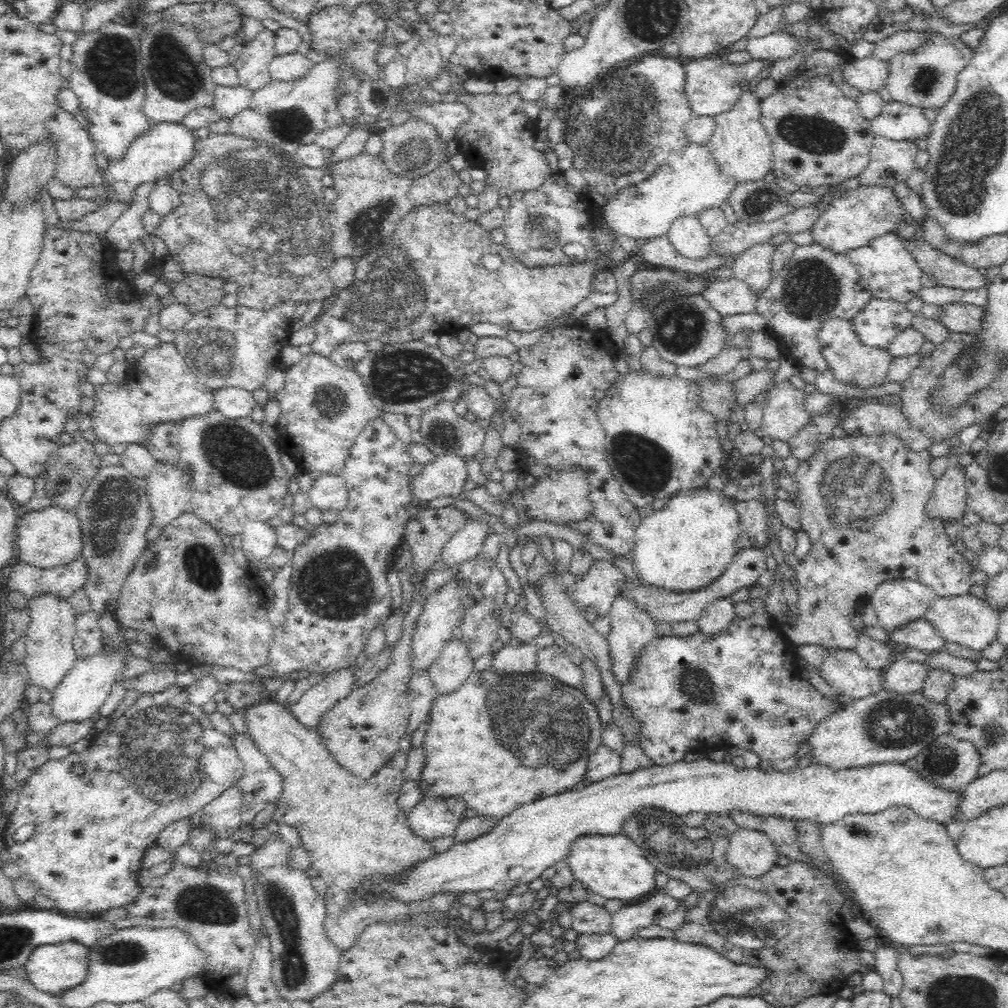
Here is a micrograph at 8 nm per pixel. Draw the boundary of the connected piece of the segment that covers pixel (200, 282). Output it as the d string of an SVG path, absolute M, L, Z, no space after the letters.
M182 273L185 275L183 281L174 288L169 283L169 291L173 290L174 303L180 303L188 308L188 312L194 314L201 310L220 305L222 298L226 295L222 290L227 280L223 278L210 278L195 273Z

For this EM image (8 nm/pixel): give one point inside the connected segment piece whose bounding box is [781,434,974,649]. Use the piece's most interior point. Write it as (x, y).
(863, 499)

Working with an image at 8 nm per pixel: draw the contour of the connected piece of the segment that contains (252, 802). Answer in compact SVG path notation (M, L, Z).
M235 732L232 740L244 765L242 776L212 802L189 817L192 826L212 831L216 839L231 837L240 826L253 824L254 816L269 804L275 804L283 791L283 778L270 764L267 756L258 750L250 736Z

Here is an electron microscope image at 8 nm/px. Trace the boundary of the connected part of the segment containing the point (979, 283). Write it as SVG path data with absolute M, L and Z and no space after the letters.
M920 236L919 239L904 238L904 242L906 249L923 274L935 278L936 283L940 286L974 290L984 288L990 282L978 269L934 249Z

